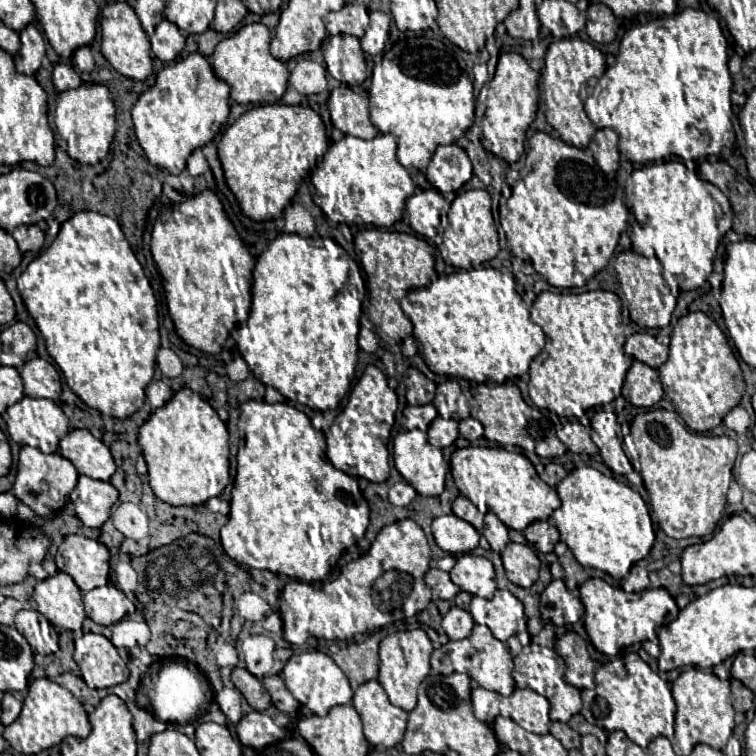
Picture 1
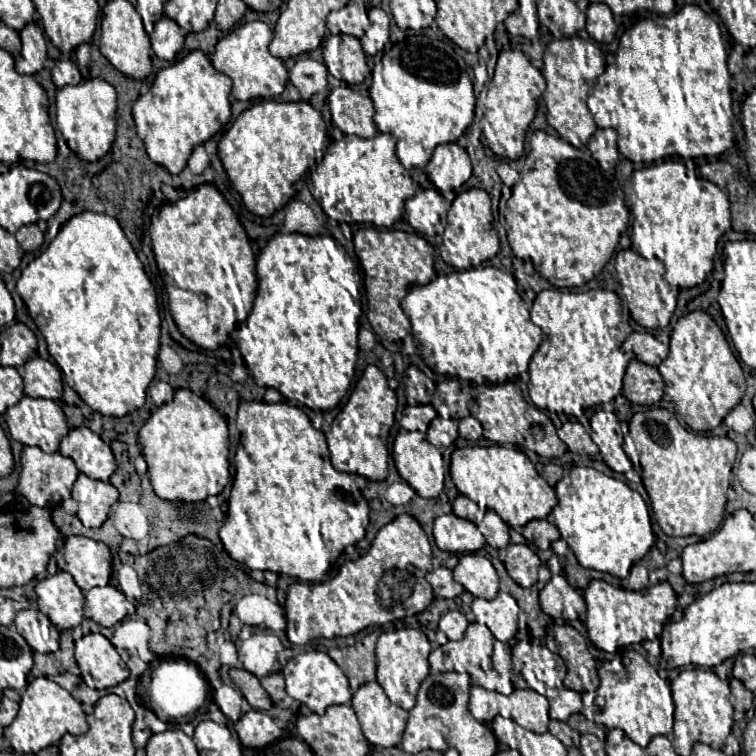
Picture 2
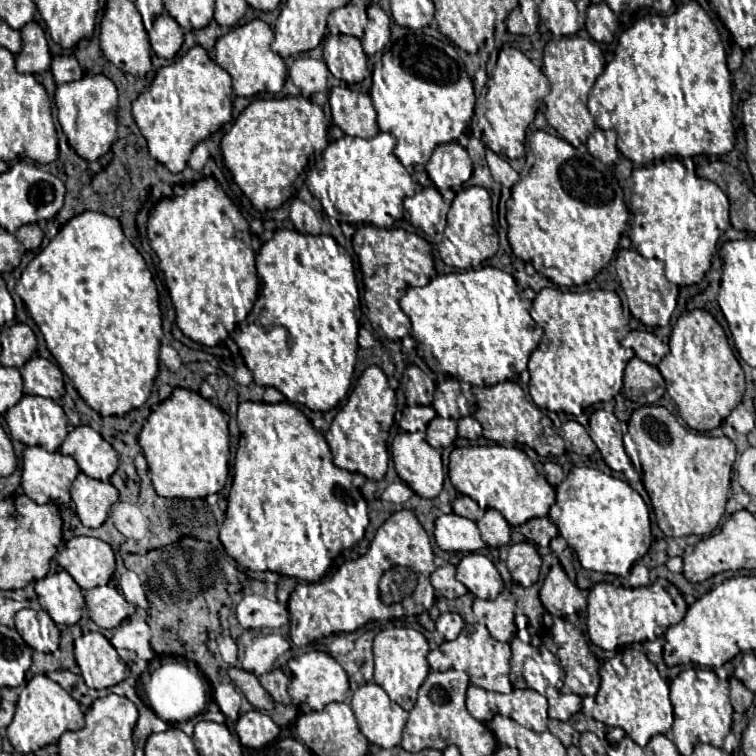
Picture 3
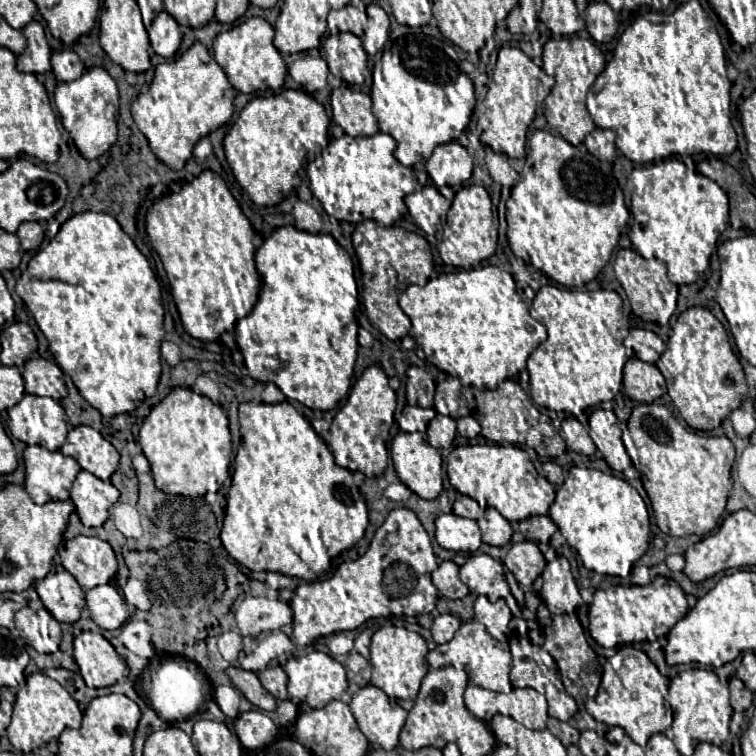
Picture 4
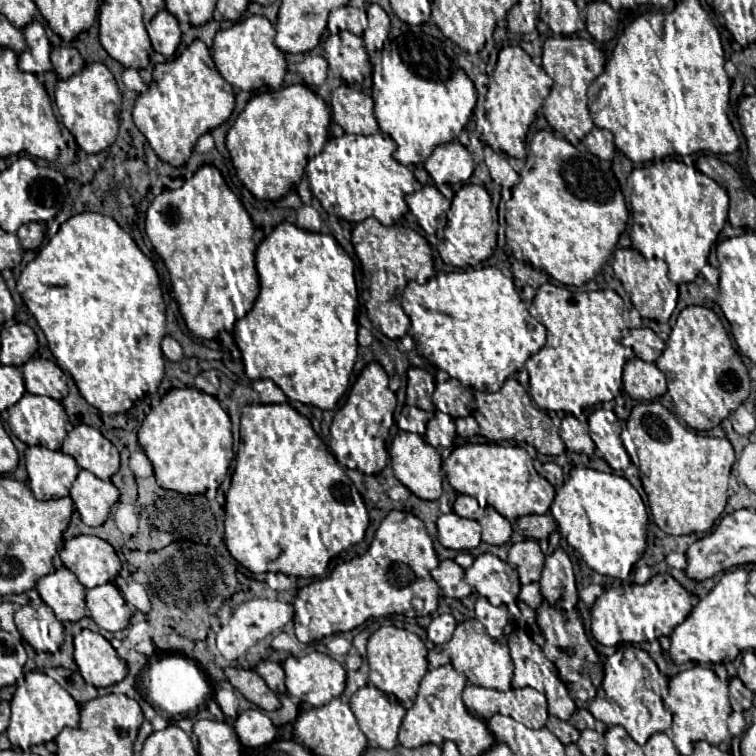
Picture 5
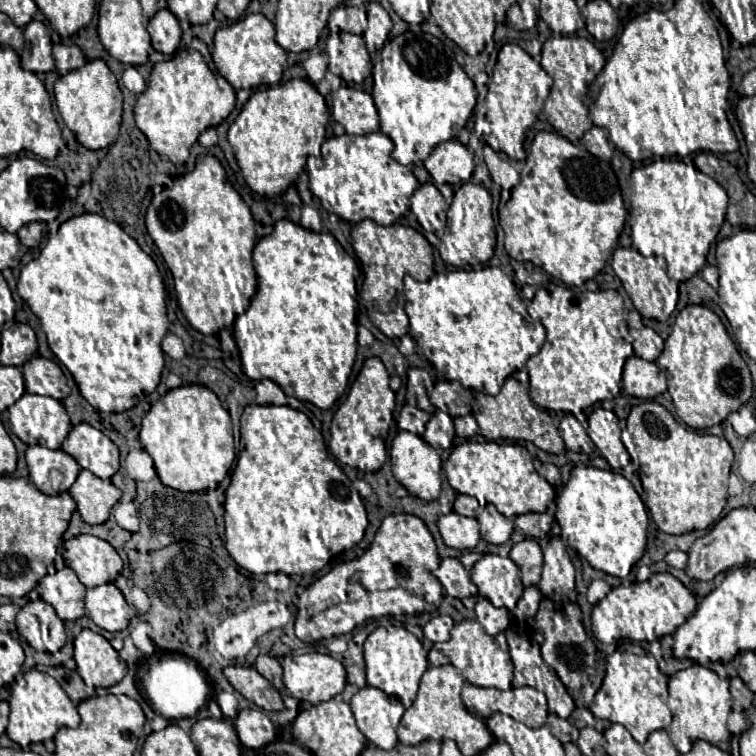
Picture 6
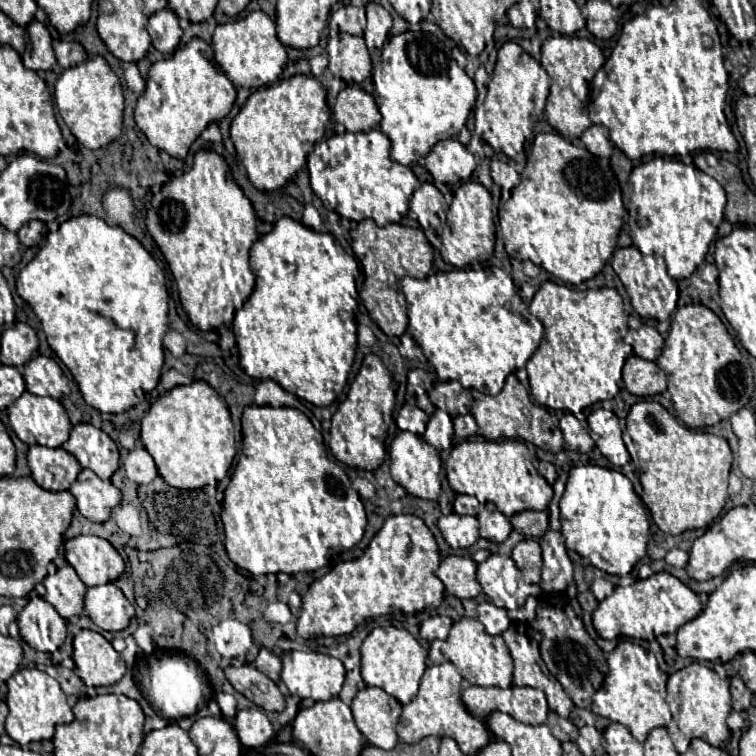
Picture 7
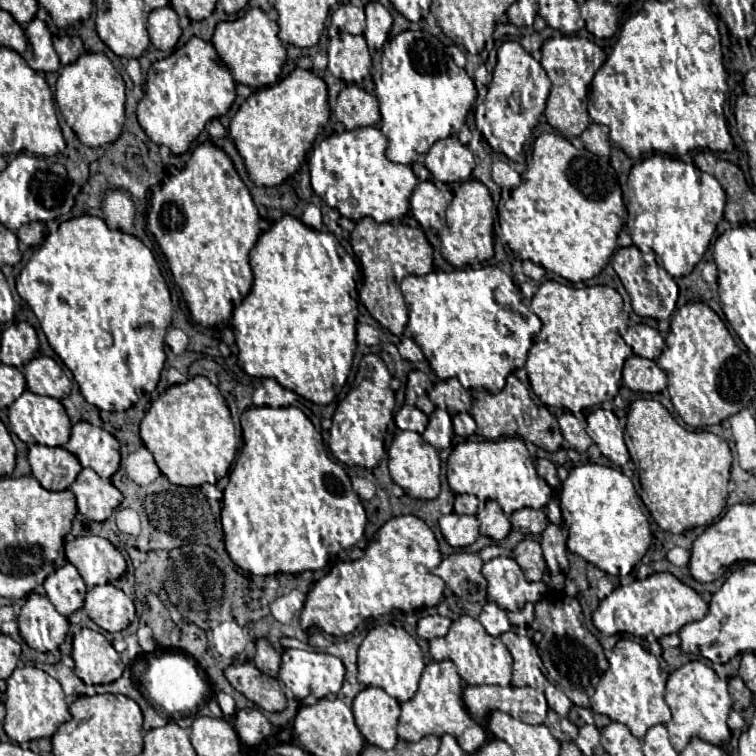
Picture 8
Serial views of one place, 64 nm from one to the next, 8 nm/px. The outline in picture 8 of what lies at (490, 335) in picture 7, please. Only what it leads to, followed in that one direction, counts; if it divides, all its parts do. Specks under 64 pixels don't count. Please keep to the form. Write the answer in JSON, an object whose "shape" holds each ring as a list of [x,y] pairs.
{"shape":[[[486,266],[478,270],[462,268],[452,272],[436,270],[424,276],[408,274],[400,282],[400,288],[410,310],[406,330],[422,348],[436,376],[440,380],[458,378],[460,384],[470,390],[486,390],[492,394],[500,392],[506,384],[506,376],[524,366],[534,334],[538,334],[542,326],[540,318],[534,312],[530,312],[530,308],[522,302],[520,288],[512,282],[508,274],[504,274],[496,266]]]}

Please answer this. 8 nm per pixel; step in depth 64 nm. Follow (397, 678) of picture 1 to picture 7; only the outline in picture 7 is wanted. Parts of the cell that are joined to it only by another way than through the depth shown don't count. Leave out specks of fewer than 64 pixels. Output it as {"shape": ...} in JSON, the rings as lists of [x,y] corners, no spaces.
{"shape":[[[394,626],[374,628],[362,642],[360,654],[362,654],[360,674],[368,686],[382,688],[390,696],[394,696],[400,704],[408,704],[416,696],[420,678],[426,670],[428,652],[416,642],[416,638],[408,630],[394,628]]]}

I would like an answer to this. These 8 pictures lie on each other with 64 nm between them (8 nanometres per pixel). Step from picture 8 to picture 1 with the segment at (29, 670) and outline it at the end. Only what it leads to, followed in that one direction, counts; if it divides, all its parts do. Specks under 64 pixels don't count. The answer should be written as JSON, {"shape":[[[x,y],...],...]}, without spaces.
{"shape":[[[36,678],[28,688],[20,716],[4,728],[4,738],[18,754],[38,754],[50,746],[60,744],[66,736],[86,738],[90,730],[92,726],[88,722],[88,714],[80,700],[72,696],[72,692],[48,678]]]}

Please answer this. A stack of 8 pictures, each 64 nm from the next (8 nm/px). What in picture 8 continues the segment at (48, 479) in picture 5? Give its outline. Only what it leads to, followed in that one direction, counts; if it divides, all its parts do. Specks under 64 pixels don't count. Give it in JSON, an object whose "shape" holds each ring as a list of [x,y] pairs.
{"shape":[[[32,444],[28,452],[28,462],[32,466],[34,478],[46,490],[68,490],[72,480],[76,480],[82,470],[76,456],[66,448],[50,448],[42,444]]]}

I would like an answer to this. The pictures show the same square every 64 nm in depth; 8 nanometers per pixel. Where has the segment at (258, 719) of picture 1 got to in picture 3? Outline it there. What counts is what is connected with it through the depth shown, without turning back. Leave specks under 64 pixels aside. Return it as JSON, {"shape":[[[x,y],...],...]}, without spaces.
{"shape":[[[258,710],[242,714],[236,722],[236,734],[246,748],[262,748],[264,744],[270,744],[278,738],[278,732],[280,728],[272,722],[272,718]]]}

